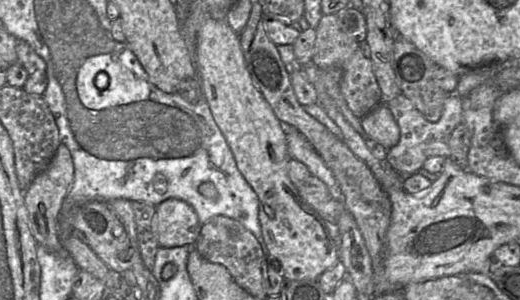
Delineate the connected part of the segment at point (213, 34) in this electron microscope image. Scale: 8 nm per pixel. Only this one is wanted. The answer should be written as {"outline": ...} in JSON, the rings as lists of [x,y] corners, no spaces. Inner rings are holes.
{"outline":[[[205,17],[201,22],[196,36],[196,69],[202,96],[232,151],[238,170],[258,197],[258,220],[269,254],[281,263],[285,280],[317,280],[324,271],[339,261],[337,245],[328,231],[328,223],[301,199],[289,178],[290,156],[285,138],[286,127],[276,118],[252,82],[240,46],[239,34],[232,30],[225,19]]]}

